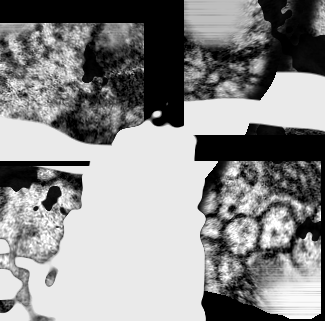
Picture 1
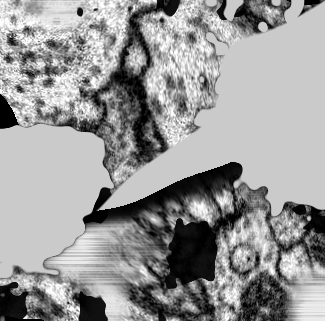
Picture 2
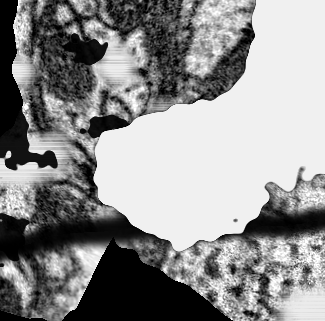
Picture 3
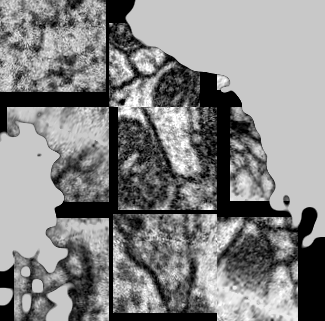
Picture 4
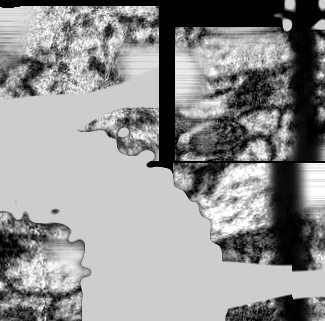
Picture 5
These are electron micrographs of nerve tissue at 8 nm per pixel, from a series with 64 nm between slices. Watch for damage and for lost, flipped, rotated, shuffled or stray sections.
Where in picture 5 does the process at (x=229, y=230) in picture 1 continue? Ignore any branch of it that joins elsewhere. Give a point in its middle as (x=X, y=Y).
(x=264, y=122)

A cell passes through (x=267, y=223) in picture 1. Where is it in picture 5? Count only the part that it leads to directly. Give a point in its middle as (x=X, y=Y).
(x=256, y=152)

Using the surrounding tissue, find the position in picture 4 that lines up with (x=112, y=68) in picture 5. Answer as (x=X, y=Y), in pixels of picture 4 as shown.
(x=78, y=79)

